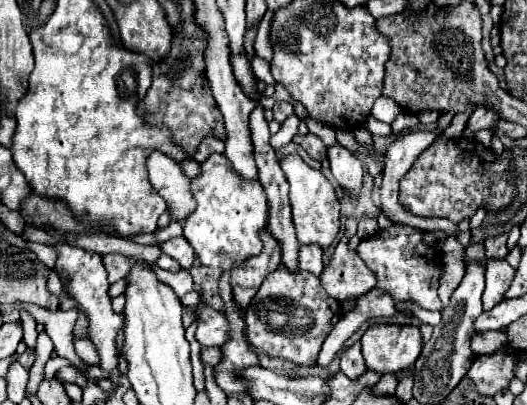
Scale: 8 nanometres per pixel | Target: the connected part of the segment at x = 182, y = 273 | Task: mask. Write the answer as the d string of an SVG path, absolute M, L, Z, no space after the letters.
M151 263L151 269L155 269L157 277L159 277L161 281L165 281L171 289L175 289L175 293L177 293L179 297L183 297L185 293L193 291L193 279L191 279L189 271L179 269L179 271L175 271L175 273L169 273L169 271L159 269L155 263Z

